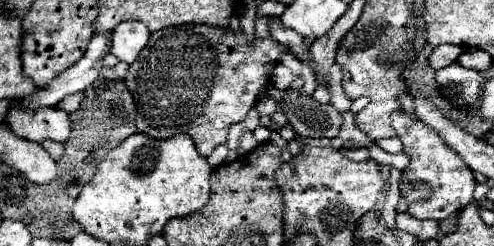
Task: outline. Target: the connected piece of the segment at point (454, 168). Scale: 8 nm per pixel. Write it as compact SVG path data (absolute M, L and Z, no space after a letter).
M402 109L392 113L392 127L396 129L400 141L404 143L404 153L410 159L408 169L402 171L402 181L426 183L432 189L430 197L420 199L420 201L412 201L406 209L406 215L416 217L416 219L442 221L450 213L464 209L464 205L468 205L468 201L472 201L472 193L476 187L476 179L472 175L472 169L468 169L464 159L430 125L418 121L416 117L408 115Z

